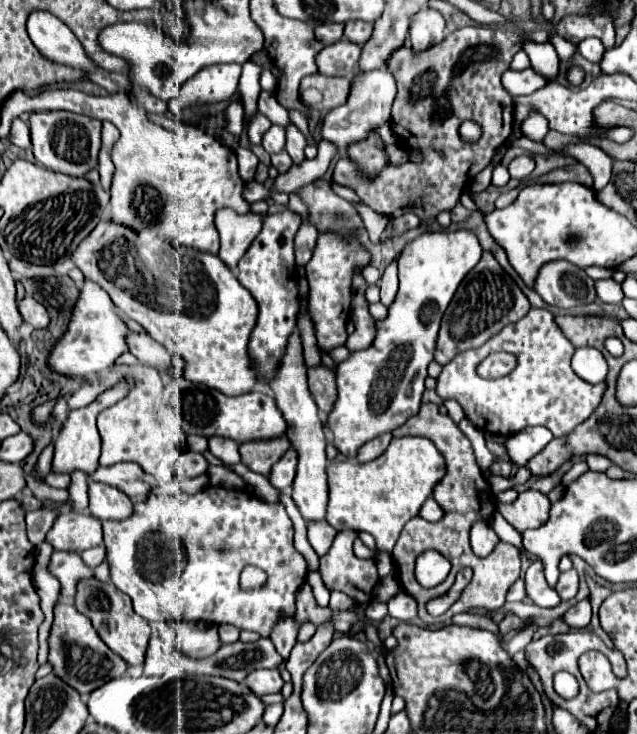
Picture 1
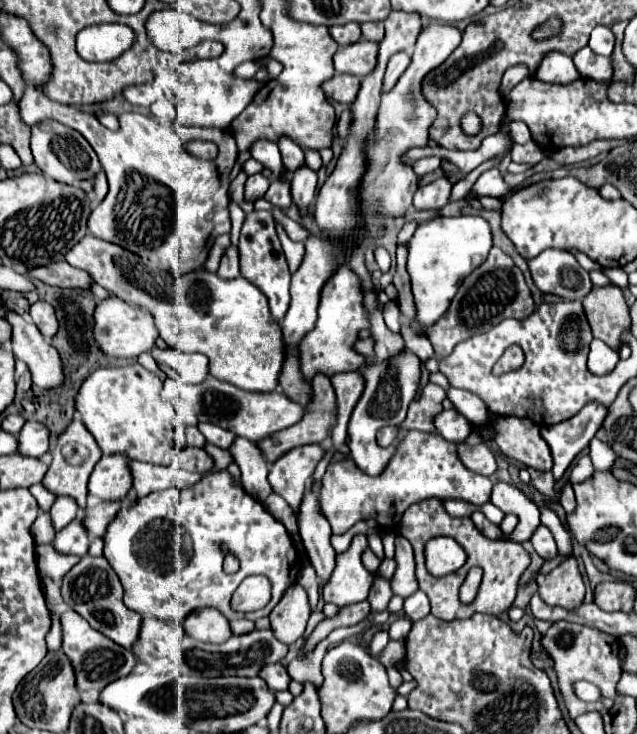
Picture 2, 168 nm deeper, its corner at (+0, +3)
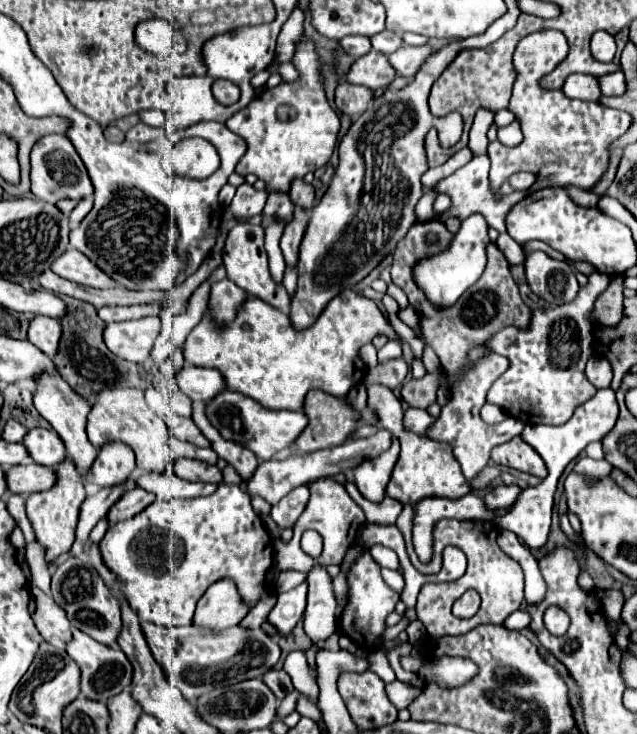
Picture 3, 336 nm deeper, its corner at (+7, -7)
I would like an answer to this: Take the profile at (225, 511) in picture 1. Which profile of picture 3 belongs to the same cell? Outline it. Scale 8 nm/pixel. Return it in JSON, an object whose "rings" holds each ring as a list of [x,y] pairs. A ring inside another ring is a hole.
{"rings":[[[221,481],[215,493],[207,497],[153,501],[133,519],[109,527],[99,543],[99,549],[107,569],[117,575],[119,593],[139,615],[140,625],[141,621],[163,627],[191,625],[197,601],[209,585],[221,579],[233,579],[237,583],[237,591],[249,609],[253,609],[261,597],[269,593],[267,571],[273,567],[273,539],[261,517],[251,509],[249,493],[241,485]]]}

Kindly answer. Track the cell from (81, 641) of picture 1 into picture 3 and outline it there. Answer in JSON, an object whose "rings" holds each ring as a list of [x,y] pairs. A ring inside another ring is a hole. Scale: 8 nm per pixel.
{"rings":[[[73,629],[73,639],[67,643],[67,655],[81,669],[81,693],[91,701],[107,701],[109,697],[121,693],[131,683],[131,663],[125,653],[111,649],[107,645],[95,643],[89,635],[79,629]]]}

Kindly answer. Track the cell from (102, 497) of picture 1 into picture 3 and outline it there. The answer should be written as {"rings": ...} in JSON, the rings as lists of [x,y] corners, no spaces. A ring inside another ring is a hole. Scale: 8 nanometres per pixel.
{"rings":[[[109,443],[101,447],[91,469],[85,473],[85,481],[99,487],[115,487],[125,483],[135,471],[135,455],[123,443]]]}

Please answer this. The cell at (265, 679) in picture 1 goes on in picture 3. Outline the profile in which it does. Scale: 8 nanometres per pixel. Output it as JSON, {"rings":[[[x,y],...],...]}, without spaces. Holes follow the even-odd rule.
{"rings":[[[271,669],[263,675],[263,683],[275,693],[275,697],[281,701],[285,699],[289,693],[293,693],[293,685],[289,675],[283,669]]]}

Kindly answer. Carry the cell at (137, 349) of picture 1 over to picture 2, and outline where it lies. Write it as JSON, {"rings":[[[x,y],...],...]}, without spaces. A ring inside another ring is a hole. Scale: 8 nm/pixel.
{"rings":[[[152,349],[158,367],[170,377],[186,385],[202,383],[208,377],[208,357],[200,353],[182,353],[176,349]]]}

